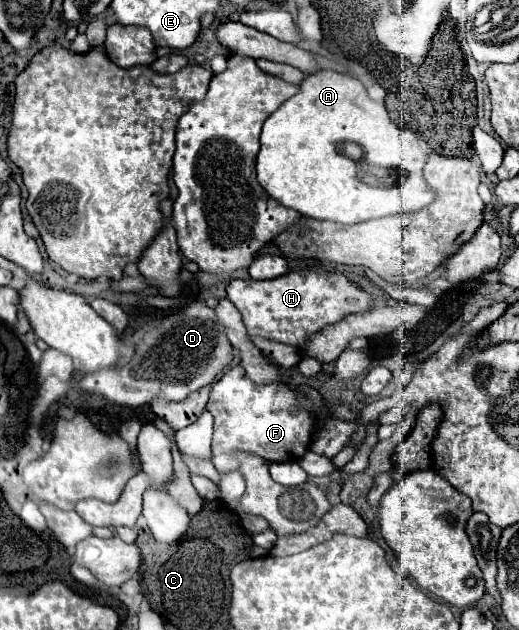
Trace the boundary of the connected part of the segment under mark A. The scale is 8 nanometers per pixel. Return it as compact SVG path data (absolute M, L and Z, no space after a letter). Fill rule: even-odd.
M320 71L318 75L308 75L300 85L300 93L290 97L264 121L256 179L272 199L304 217L354 225L394 213L418 211L422 205L430 203L434 195L422 177L426 155L428 151L418 133L398 127L390 119L384 103L370 99L358 79L336 71ZM350 143L360 147L358 159L346 149Z

